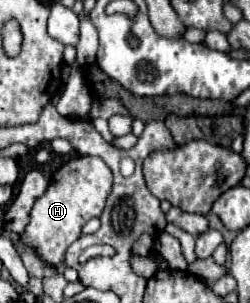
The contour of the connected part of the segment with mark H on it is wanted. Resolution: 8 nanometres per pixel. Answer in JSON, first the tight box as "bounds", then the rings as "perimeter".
{"bounds":[19,155,112,267],"perimeter":[[[90,155],[73,157],[55,171],[47,191],[37,199],[31,219],[19,235],[19,243],[33,251],[43,263],[51,267],[61,265],[65,261],[67,247],[81,235],[83,225],[91,217],[99,217],[103,213],[112,185],[112,171],[101,158]]]}

